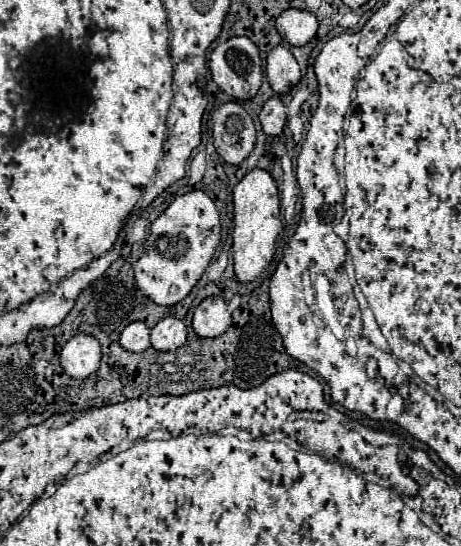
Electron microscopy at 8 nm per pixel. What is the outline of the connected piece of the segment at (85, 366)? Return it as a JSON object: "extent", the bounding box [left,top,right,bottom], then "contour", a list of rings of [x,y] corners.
{"extent":[61,333,101,379],"contour":[[[79,333],[71,337],[61,349],[61,365],[73,379],[85,379],[99,369],[101,347],[93,335]]]}

